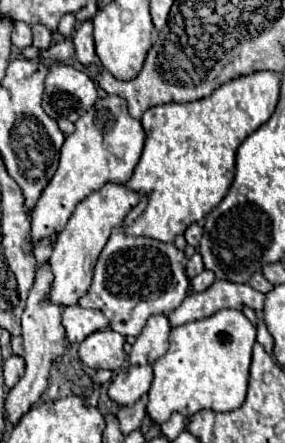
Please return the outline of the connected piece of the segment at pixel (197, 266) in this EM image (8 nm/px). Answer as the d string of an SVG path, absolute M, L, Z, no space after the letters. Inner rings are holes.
M193 254L187 262L187 278L193 278L197 274L203 272L203 260L201 260L201 254Z

